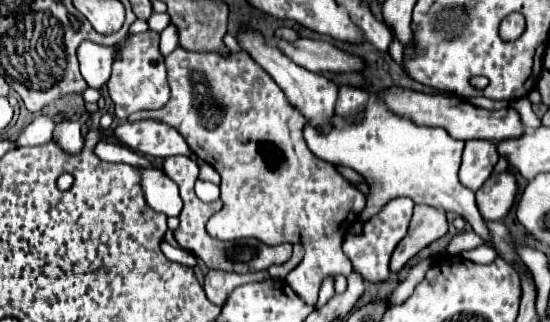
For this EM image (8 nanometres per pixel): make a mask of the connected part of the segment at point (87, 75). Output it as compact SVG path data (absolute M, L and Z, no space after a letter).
M83 42L77 50L81 74L91 88L103 88L111 76L111 66L121 52L121 44L99 46L95 42Z

